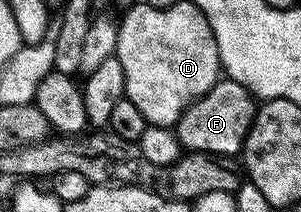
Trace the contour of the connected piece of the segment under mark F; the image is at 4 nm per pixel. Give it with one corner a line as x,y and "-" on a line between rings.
226,77
220,78
209,93
188,107
187,112
179,118
179,142
184,148
189,147
187,149
193,153
206,153
212,157
238,156
251,131
256,112
256,100
245,85

